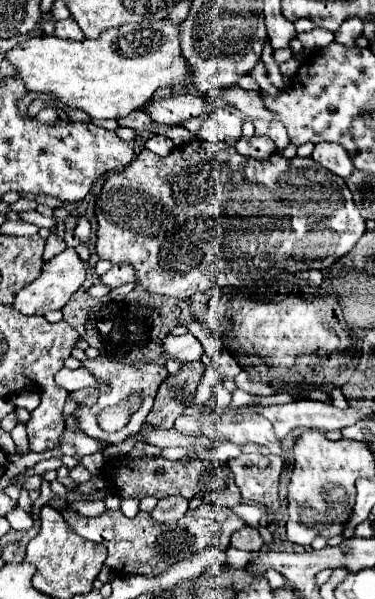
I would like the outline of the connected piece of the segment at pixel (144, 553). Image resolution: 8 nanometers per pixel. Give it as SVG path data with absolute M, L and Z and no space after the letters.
M202 503L196 509L188 509L186 515L176 525L158 523L150 517L150 513L144 511L140 511L134 519L128 519L120 509L118 511L106 509L98 517L82 517L80 513L68 507L62 509L60 513L74 533L88 541L104 545L108 551L106 565L116 573L124 575L160 575L168 567L172 567L172 563L192 553L198 553L210 545L226 549L230 545L230 535L246 525L228 507L214 503Z

